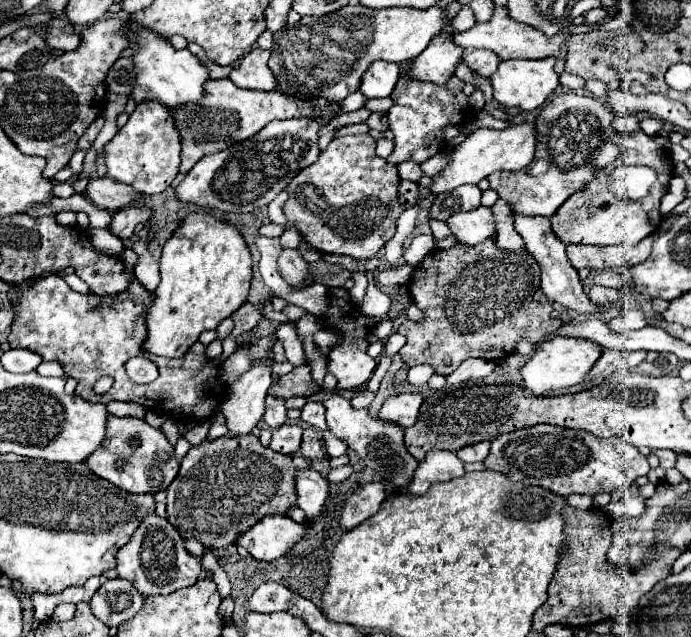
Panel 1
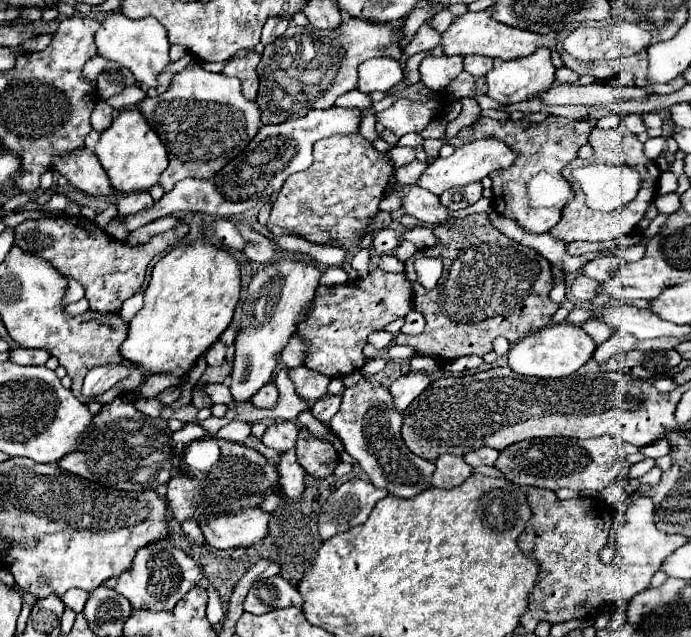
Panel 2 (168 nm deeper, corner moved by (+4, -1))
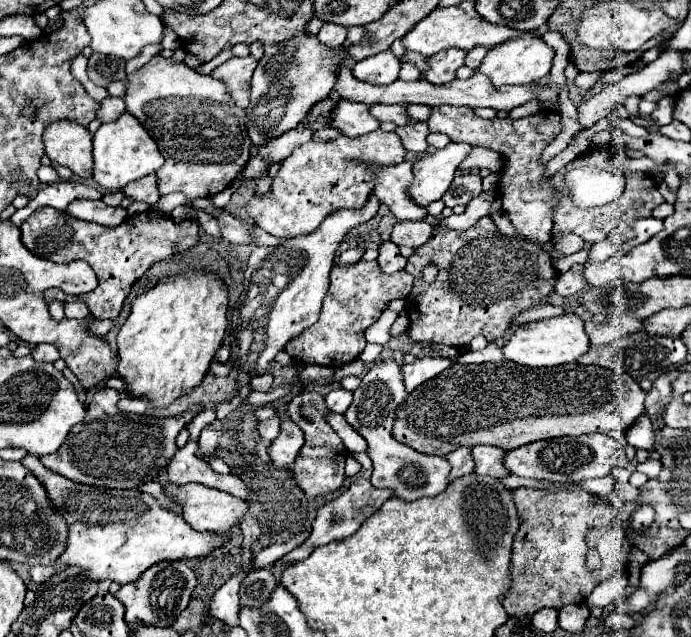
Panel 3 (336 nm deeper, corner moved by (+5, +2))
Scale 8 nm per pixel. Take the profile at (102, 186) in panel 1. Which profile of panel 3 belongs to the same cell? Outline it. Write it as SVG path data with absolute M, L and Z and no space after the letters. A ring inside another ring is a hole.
M60 120L46 128L44 132L44 148L46 156L60 164L70 168L76 176L88 180L92 178L94 158L92 158L92 134L88 128Z

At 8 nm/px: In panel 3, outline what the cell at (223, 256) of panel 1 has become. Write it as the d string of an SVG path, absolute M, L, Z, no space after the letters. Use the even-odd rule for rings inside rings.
M212 270L180 272L162 278L132 302L132 312L118 332L118 372L132 396L146 396L154 406L168 406L198 386L222 344L228 320L228 286Z

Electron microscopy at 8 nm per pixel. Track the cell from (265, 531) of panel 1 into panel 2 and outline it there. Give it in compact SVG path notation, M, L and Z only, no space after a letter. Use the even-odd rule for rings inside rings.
M259 507L237 511L237 513L219 513L205 515L199 529L205 541L215 549L235 549L249 547L261 541L267 535L271 515Z

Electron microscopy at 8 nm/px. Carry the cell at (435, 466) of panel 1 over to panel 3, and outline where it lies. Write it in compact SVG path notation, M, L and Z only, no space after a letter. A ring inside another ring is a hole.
M458 448L454 452L450 452L446 456L446 460L450 462L452 470L450 470L450 482L460 478L460 476L466 476L466 474L472 474L474 472L474 460L470 456L470 448Z

